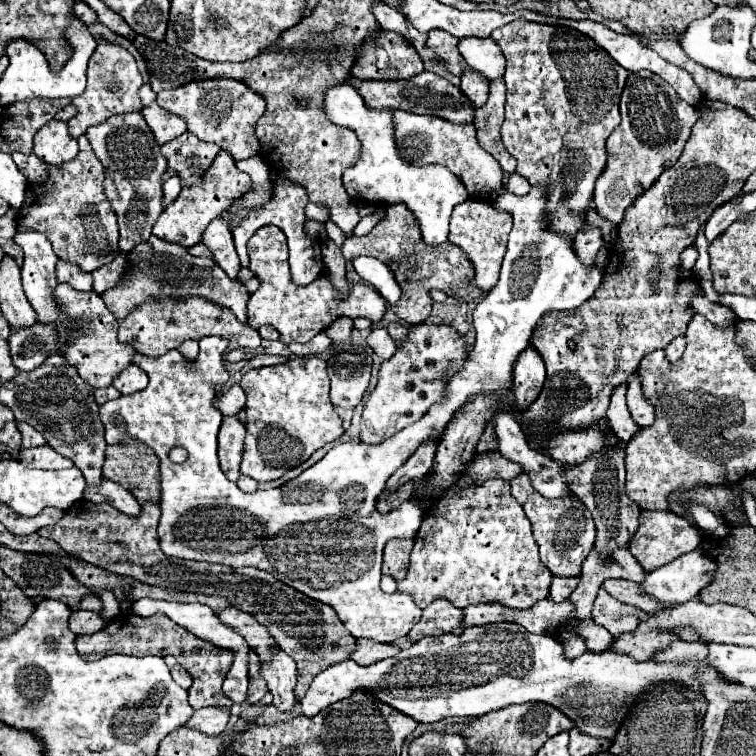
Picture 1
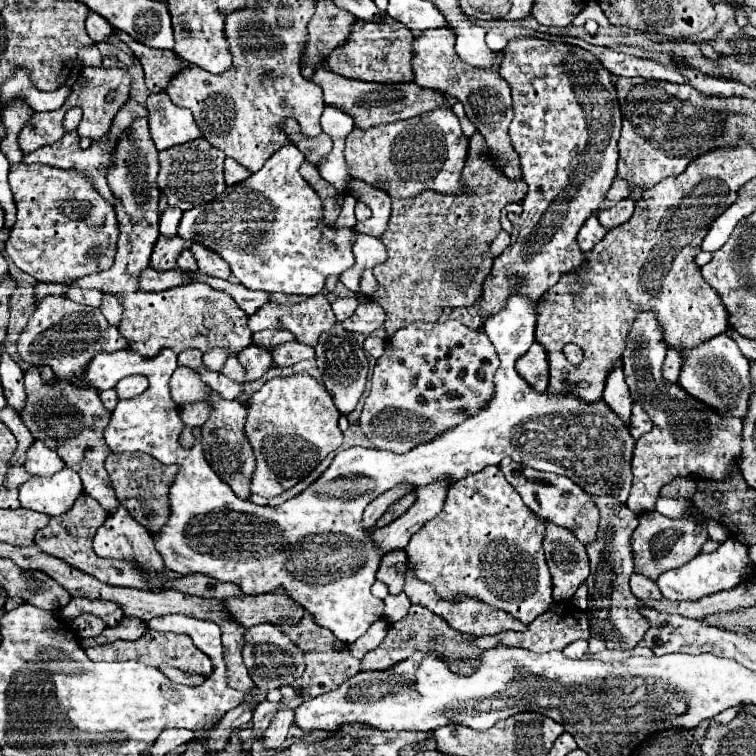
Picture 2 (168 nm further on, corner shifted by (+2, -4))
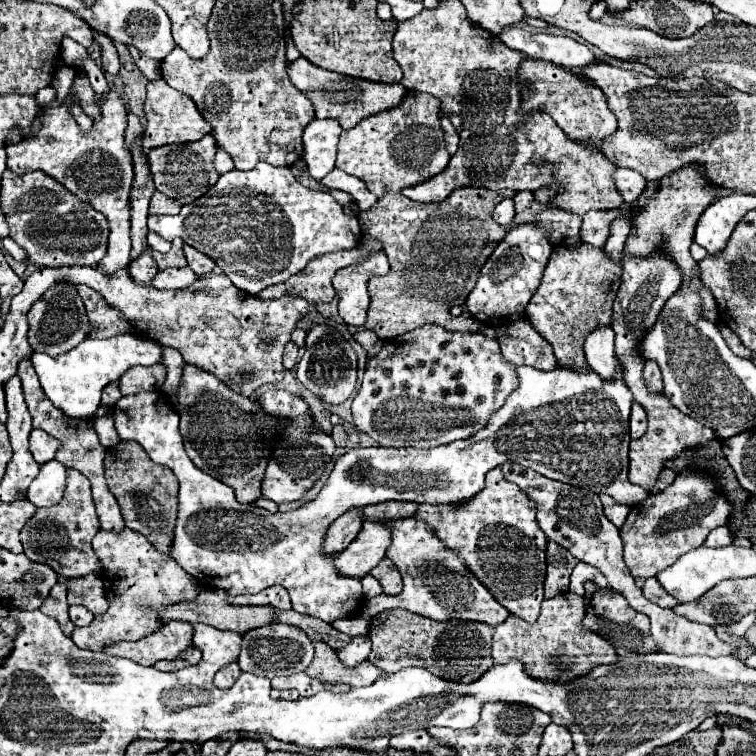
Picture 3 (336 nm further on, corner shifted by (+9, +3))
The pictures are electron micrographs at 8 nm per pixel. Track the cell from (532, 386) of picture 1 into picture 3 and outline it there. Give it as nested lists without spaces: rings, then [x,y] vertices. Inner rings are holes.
[[[522,318],[508,326],[508,338],[500,342],[502,356],[510,364],[524,364],[538,370],[554,370],[556,358],[552,346]]]

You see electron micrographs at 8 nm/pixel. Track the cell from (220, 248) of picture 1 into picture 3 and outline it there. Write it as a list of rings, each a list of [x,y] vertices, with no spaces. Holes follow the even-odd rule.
[[[184,246],[184,254],[186,254],[186,260],[188,260],[188,266],[198,274],[198,276],[204,276],[208,272],[212,272],[212,268],[216,266],[216,262],[212,258],[208,258],[206,254],[194,250],[192,246]]]

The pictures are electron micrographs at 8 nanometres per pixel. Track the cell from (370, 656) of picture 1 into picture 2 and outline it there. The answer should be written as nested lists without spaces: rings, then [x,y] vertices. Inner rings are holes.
[[[413,605],[409,609],[407,617],[399,619],[397,623],[389,623],[387,637],[373,653],[363,657],[361,669],[369,669],[369,671],[389,669],[391,665],[397,665],[397,663],[409,659],[415,651],[421,651],[421,653],[437,655],[439,659],[443,659],[455,675],[473,675],[475,669],[481,665],[481,655],[483,655],[483,649],[473,645],[473,639],[475,639],[475,635],[455,631],[453,627],[449,627],[441,617],[437,617],[429,609]]]

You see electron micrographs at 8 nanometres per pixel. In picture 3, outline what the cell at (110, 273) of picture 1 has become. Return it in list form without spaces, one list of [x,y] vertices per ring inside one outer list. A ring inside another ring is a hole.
[[[186,266],[186,268],[168,268],[168,270],[160,270],[154,278],[152,278],[152,286],[160,288],[160,290],[178,290],[178,288],[188,288],[198,276]]]

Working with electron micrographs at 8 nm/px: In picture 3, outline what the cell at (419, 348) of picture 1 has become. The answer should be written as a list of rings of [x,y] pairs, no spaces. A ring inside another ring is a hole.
[[[424,324],[388,340],[380,354],[368,360],[360,392],[352,402],[352,418],[354,426],[374,438],[380,446],[434,448],[468,438],[486,426],[488,416],[504,404],[516,384],[514,366],[502,358],[500,346],[494,338],[480,332],[450,332],[436,324]]]

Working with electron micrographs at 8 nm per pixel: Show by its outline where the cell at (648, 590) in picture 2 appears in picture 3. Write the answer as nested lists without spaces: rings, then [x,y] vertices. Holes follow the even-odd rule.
[[[646,578],[646,580],[644,580],[644,586],[642,586],[642,592],[644,592],[644,596],[646,596],[650,602],[654,602],[654,604],[658,604],[658,606],[662,606],[662,608],[674,608],[674,606],[678,604],[678,600],[672,598],[672,596],[658,584],[656,578]]]

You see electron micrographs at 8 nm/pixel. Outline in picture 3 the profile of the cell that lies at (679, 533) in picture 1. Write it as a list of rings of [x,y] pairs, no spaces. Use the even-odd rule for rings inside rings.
[[[684,470],[682,474],[676,476],[676,480],[666,490],[662,490],[658,494],[650,494],[650,498],[646,502],[640,502],[630,508],[630,514],[620,528],[620,538],[624,542],[624,562],[630,570],[630,574],[634,578],[656,576],[660,570],[674,564],[682,554],[702,546],[702,542],[706,540],[706,536],[712,528],[726,524],[730,510],[732,510],[732,506],[728,504],[726,498],[722,498],[722,492],[716,488],[716,482],[710,476],[698,474],[692,470]]]

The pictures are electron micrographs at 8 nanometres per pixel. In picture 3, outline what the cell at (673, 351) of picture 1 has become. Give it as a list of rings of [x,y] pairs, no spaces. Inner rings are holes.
[[[646,362],[644,366],[644,382],[652,392],[662,392],[662,372],[656,366],[656,362]]]

